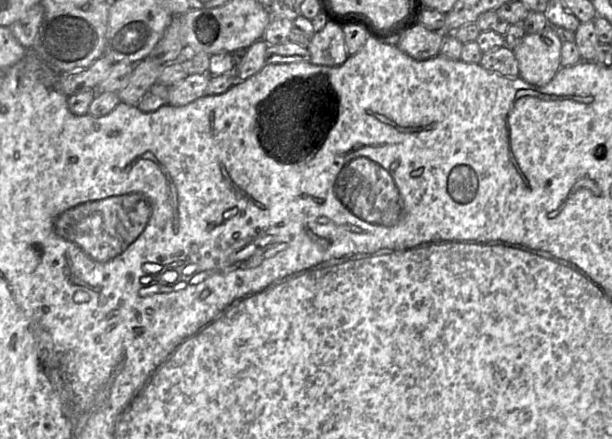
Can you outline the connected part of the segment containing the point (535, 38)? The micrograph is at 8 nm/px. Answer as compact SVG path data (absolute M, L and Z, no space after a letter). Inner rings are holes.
M551 25L539 33L526 34L521 44L512 50L518 60L519 76L527 83L535 86L547 85L562 67L561 49L562 42Z

